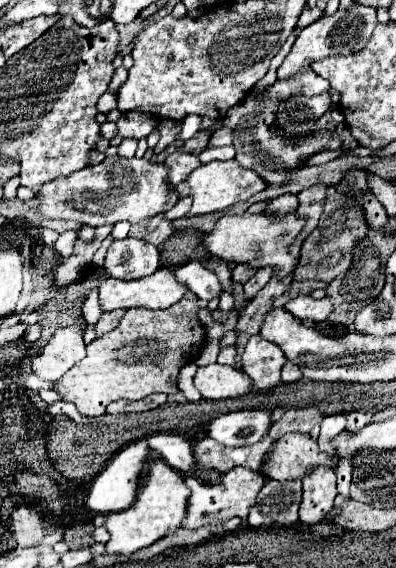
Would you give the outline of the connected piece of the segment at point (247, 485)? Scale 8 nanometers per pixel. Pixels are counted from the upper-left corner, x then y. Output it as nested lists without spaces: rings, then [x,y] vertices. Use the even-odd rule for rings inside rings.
[[[232,468],[230,472],[222,474],[218,478],[216,484],[206,484],[202,480],[198,480],[196,476],[188,476],[186,478],[186,486],[192,490],[190,496],[190,504],[188,504],[188,518],[186,524],[182,524],[184,528],[202,528],[206,524],[218,524],[224,522],[228,518],[242,518],[246,520],[250,514],[250,508],[256,504],[256,496],[262,490],[266,478],[260,472],[254,472],[250,468]]]

